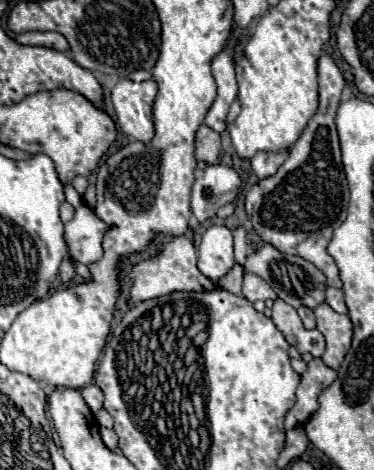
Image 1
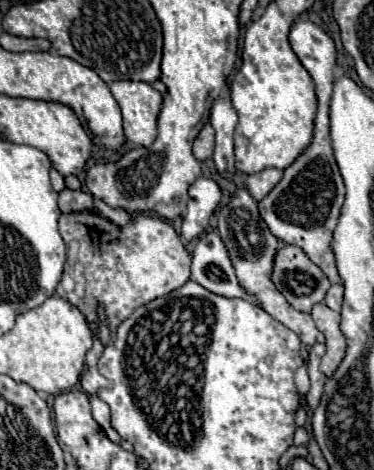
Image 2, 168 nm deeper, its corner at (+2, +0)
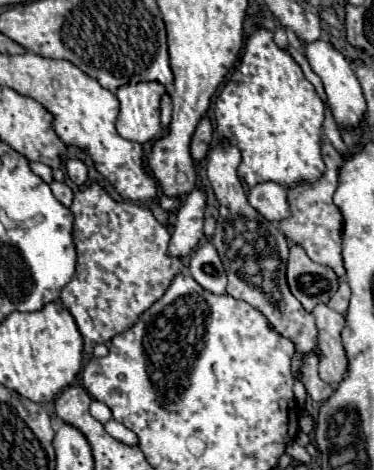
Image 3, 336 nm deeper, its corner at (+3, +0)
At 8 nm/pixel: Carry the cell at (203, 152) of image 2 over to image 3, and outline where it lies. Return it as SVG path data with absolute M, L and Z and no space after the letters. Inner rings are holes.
M203 117L193 133L193 139L191 139L191 157L193 159L199 161L207 155L207 149L211 145L211 135L213 135L211 121L209 121L209 117Z

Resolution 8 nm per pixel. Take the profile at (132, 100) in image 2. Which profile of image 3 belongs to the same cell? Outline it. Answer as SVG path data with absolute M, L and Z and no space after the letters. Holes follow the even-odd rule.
M161 83L123 85L115 91L121 109L117 117L117 131L121 137L137 143L149 143L161 133L159 99L165 93Z

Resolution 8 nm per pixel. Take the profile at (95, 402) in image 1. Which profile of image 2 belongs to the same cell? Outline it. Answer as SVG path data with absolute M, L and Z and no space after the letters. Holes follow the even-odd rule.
M96 211L68 213L60 217L60 235L66 243L68 259L56 293L78 307L92 329L94 345L86 353L86 371L82 373L80 385L88 395L94 395L98 389L112 385L98 373L96 367L104 351L104 347L98 347L96 307L104 307L110 331L114 331L140 305L182 287L190 279L190 255L170 223L146 213L134 213L130 223L124 227L114 225Z

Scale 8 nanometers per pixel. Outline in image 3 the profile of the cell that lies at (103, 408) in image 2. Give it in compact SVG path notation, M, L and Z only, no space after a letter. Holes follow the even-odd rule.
M93 399L93 401L91 401L91 415L105 425L105 423L111 419L111 409L109 409L105 403Z

